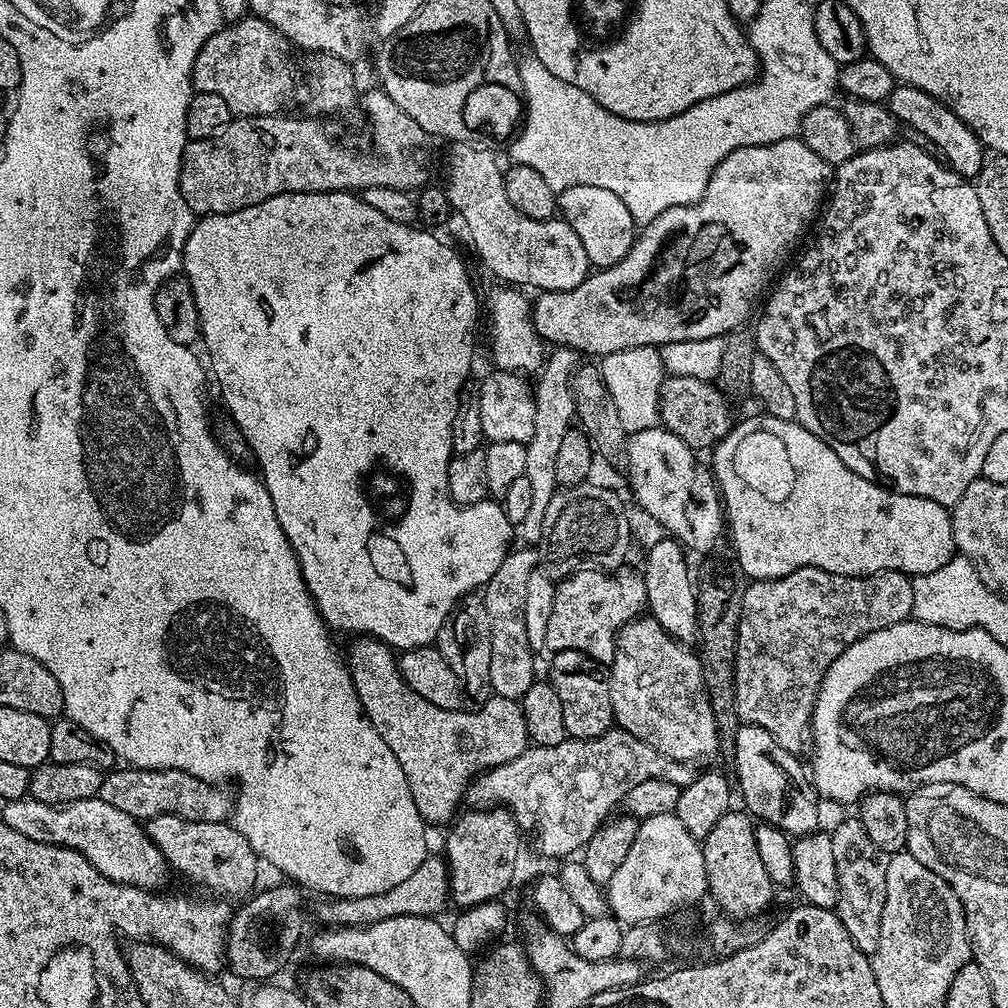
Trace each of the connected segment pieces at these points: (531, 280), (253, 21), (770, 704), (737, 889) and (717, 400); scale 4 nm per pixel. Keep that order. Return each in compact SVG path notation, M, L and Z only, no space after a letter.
M456 144L453 149L452 157L448 160L446 191L453 209L464 219L464 224L468 227L468 236L472 239L481 262L497 276L497 281L511 286L529 284L540 292L565 292L574 290L574 286L578 286L590 275L590 265L582 241L579 240L578 234L574 234L574 230L570 230L563 218L531 220L518 214L518 210L510 206L506 198L504 172L496 165L496 156L491 152L491 147Z
M248 14L243 20L225 23L198 50L198 58L194 62L192 71L192 86L196 92L218 94L218 98L226 101L230 106L233 117L238 116L274 116L288 100L292 92L292 79L296 76L296 64L292 61L293 45L289 44L270 22Z
M799 568L777 580L758 580L744 589L740 625L736 631L734 694L741 721L762 726L787 752L803 753L812 727L812 708L824 675L834 658L858 638L912 616L914 586L907 572L875 572L873 576L830 574L821 568Z
M730 810L722 814L714 830L702 842L704 865L708 879L707 895L721 908L723 915L739 921L756 918L772 900L774 885L770 874L762 866L758 846L754 843L756 824L747 811Z
M665 375L661 384L659 423L693 450L708 450L734 427L728 403L727 395L713 381Z

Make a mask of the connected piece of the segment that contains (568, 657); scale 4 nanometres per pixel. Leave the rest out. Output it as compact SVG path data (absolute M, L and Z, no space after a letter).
M562 650L551 657L552 669L546 673L546 679L549 684L554 686L554 694L558 694L562 701L562 715L566 717L566 730L569 737L573 740L589 740L598 738L609 728L613 727L612 703L610 702L610 682L609 673L605 665L598 663L594 658L582 654L578 650Z

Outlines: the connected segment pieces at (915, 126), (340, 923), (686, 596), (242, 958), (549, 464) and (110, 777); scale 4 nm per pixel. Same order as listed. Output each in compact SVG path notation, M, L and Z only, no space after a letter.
M898 84L886 101L888 111L896 117L901 125L910 126L916 133L924 136L945 156L945 161L953 171L965 178L974 178L986 163L986 150L968 124L940 100L916 87Z
M429 854L424 857L422 866L398 882L390 890L382 894L370 896L338 896L335 898L321 899L321 904L316 908L316 916L321 920L321 925L329 928L365 928L374 922L382 922L386 918L397 918L398 915L420 915L435 917L450 900L448 890L448 866L439 855Z
M664 536L646 556L642 575L646 582L647 611L675 640L688 646L697 641L697 600L694 578L688 570L686 550L675 537Z
M283 883L265 892L257 891L248 898L253 900L246 901L227 921L224 946L226 968L240 980L271 981L268 979L287 966L288 959L300 944L300 931L304 928L304 912L300 909L302 892L295 883Z
M553 347L547 353L539 373L540 382L535 383L534 395L536 401L536 420L533 426L533 436L526 443L526 470L524 474L530 480L530 490L533 497L530 501L529 513L525 521L515 525L515 537L528 546L537 545L536 542L546 532L545 512L549 508L550 498L558 490L556 483L556 459L561 443L573 427L576 420L575 398L572 393L572 376L582 364L581 357L573 348Z
M120 766L104 776L99 799L141 822L153 820L155 816L177 816L190 822L223 824L231 817L234 800L220 788L223 787L219 783L199 780L182 770Z

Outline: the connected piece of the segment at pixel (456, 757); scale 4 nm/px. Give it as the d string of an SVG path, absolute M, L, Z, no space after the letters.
M365 635L353 640L346 667L365 714L382 742L394 750L425 825L447 825L453 819L452 811L465 799L473 776L518 758L530 747L523 707L493 694L477 712L447 712L410 690L400 673L397 653L385 641Z

